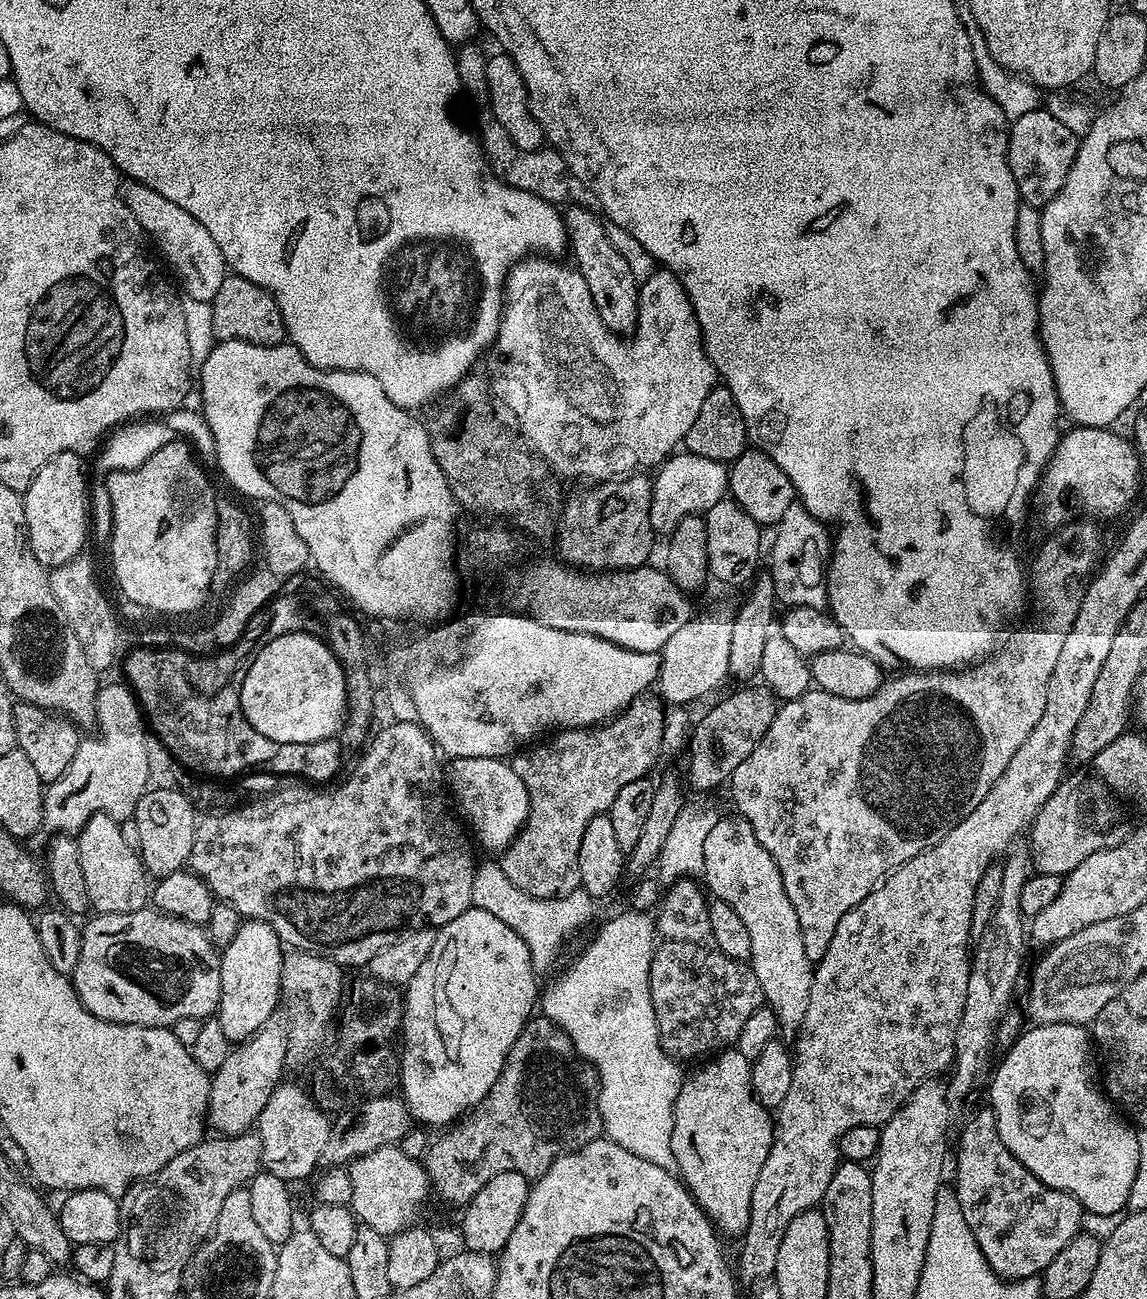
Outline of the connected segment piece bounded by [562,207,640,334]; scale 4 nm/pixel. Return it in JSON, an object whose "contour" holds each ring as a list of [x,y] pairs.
{"contour":[[[565,207],[562,215],[564,231],[568,234],[568,248],[573,256],[571,259],[578,265],[586,286],[590,286],[590,298],[594,298],[594,306],[605,329],[617,334],[635,332],[640,305],[640,284],[630,272],[629,263],[607,237],[605,221],[599,215],[596,217],[588,208]]]}

